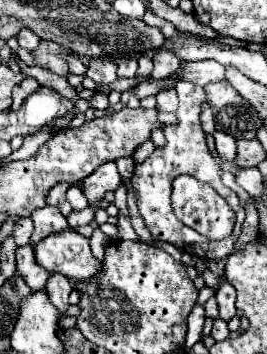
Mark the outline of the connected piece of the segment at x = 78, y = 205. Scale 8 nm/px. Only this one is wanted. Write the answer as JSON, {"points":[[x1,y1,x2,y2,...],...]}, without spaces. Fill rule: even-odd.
{"points":[[71,186,71,188,67,190,67,200,69,200,69,204,73,206,73,210,85,210,85,208,89,206,85,194,83,194,77,186]]}

